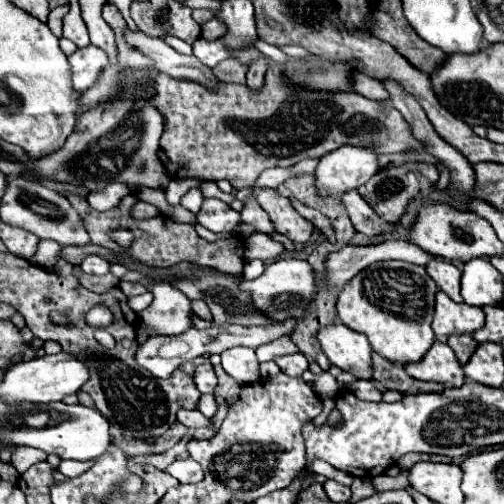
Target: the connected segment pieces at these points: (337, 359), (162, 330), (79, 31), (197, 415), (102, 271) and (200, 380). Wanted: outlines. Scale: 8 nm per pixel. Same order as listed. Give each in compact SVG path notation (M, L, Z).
M336 321L332 325L320 327L316 337L332 365L354 373L358 379L372 379L370 369L372 347L364 333L354 331L344 323Z
M153 284L150 287L150 293L154 295L154 305L150 305L148 309L144 309L138 317L142 319L142 323L152 329L156 335L180 335L184 333L188 327L192 327L190 321L190 299L176 287L171 284Z
M70 3L70 11L64 15L64 37L74 41L78 47L86 47L90 43L88 29L86 29L86 23L82 21L78 3L76 5Z
M180 409L180 411L178 411L178 421L180 421L182 425L190 427L190 429L196 429L196 427L208 427L208 425L210 425L210 419L204 417L198 409L192 409L192 411Z
M88 255L84 263L80 263L80 269L84 273L94 273L94 275L106 275L110 265L100 257L100 255Z
M210 361L202 363L196 367L194 371L194 383L198 387L200 393L212 393L216 389L216 383L218 383L218 377L214 373L214 367Z

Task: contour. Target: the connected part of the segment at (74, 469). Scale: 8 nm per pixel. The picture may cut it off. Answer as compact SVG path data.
M60 461L60 465L58 465L58 471L62 473L62 475L66 475L66 477L78 477L78 475L82 475L86 469L90 469L94 465L94 461L88 461L88 463L76 463L76 461Z

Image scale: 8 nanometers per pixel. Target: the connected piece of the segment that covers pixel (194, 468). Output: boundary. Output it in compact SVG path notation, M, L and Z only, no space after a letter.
M178 459L172 465L168 465L166 473L170 473L172 477L176 477L180 483L196 483L204 477L204 473L200 471L200 465L192 459Z

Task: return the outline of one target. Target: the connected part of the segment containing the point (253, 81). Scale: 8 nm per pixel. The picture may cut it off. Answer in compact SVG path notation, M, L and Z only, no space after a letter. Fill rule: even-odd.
M258 59L248 67L248 89L250 91L260 91L264 85L264 73L266 73L266 61Z

